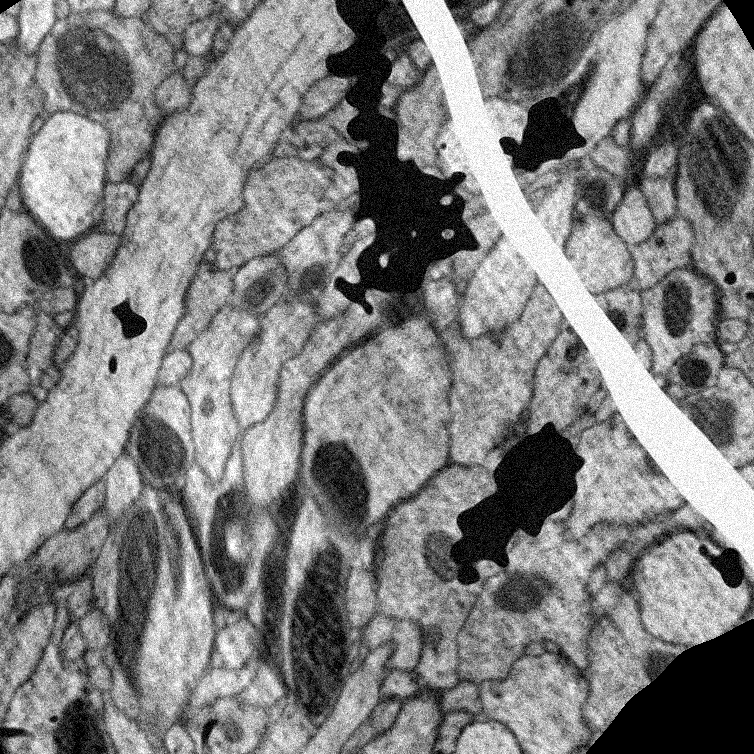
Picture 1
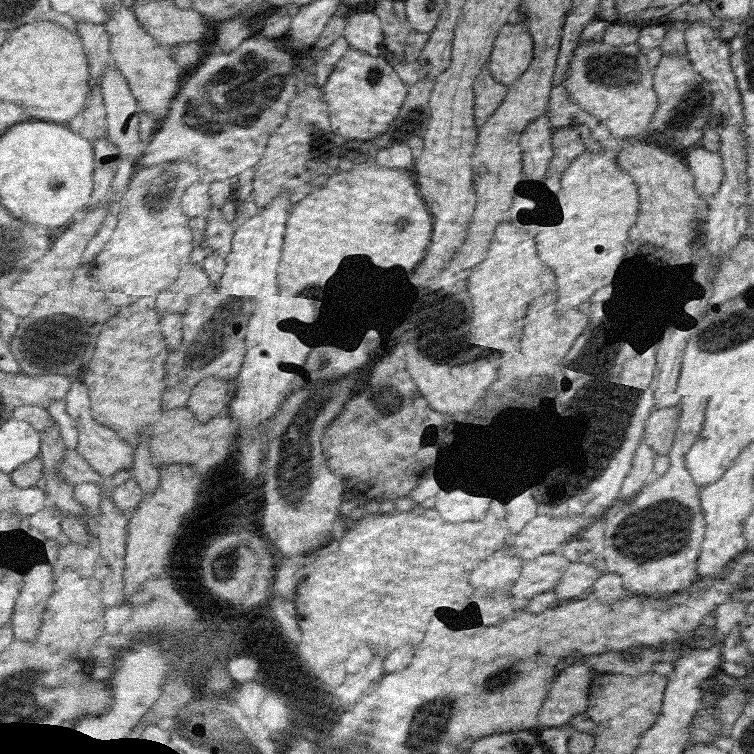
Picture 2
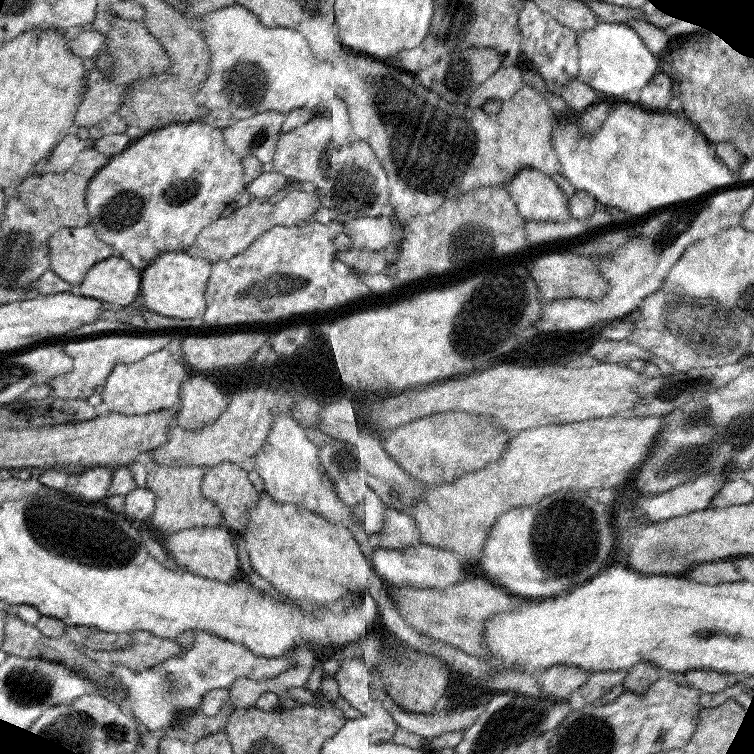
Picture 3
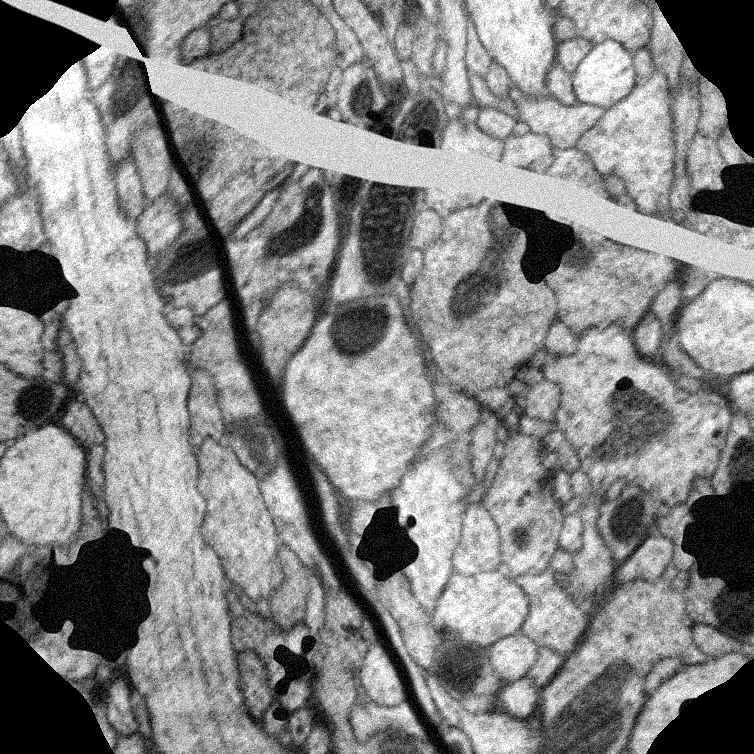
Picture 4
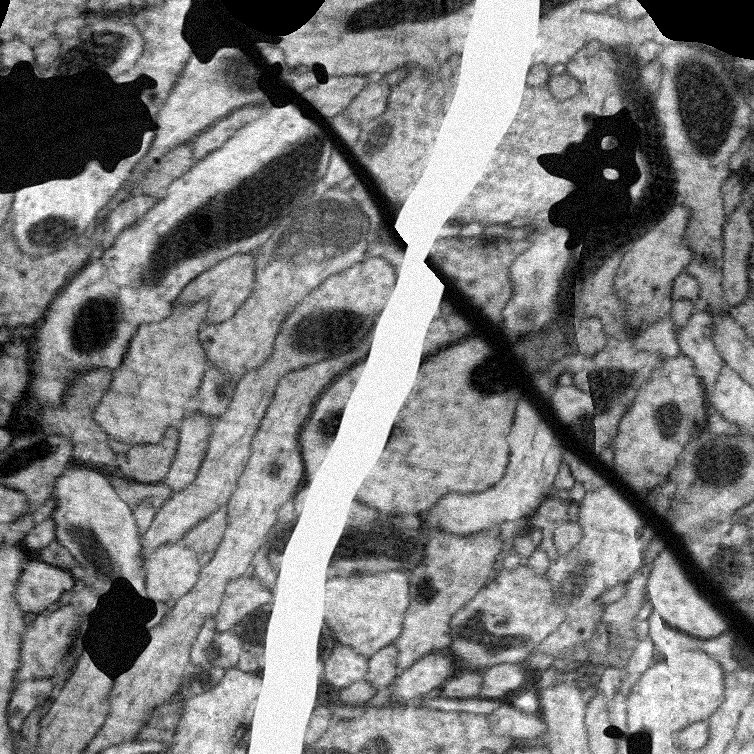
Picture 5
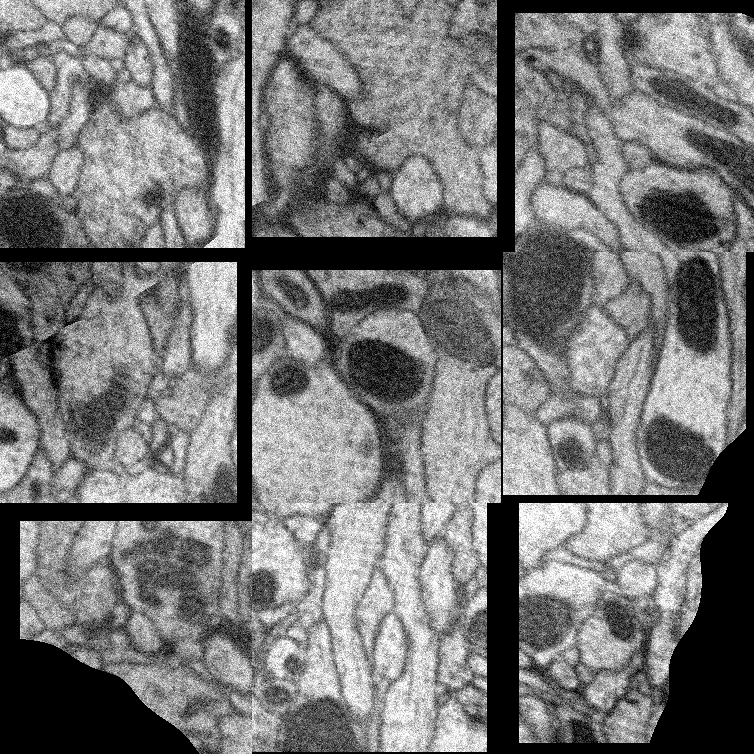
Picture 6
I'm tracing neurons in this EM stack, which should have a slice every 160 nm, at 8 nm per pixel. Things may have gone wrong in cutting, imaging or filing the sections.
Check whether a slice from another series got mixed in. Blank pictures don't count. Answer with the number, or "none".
none

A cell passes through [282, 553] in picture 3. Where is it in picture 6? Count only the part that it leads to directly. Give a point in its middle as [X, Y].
[512, 473]

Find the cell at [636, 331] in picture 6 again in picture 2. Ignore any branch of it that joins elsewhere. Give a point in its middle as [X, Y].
[661, 429]

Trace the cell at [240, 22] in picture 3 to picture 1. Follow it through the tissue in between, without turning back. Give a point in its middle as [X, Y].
[624, 472]

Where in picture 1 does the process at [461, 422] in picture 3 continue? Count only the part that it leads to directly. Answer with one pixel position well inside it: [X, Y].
[252, 387]

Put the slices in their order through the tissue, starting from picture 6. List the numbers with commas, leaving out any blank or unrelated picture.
6, 2, 5, 4, 1, 3

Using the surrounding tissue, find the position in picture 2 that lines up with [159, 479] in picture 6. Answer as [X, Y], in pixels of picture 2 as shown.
[237, 170]

